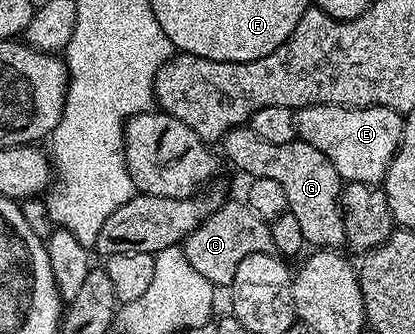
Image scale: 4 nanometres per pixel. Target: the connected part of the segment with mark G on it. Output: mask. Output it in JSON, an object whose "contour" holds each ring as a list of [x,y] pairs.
{"contour":[[[240,126],[226,132],[221,147],[228,162],[233,167],[248,172],[248,177],[260,176],[281,182],[287,199],[287,211],[293,214],[293,218],[297,218],[297,222],[301,222],[301,234],[312,249],[339,250],[346,245],[347,231],[343,210],[339,206],[344,181],[340,180],[333,162],[329,162],[321,150],[298,138],[280,144],[265,142],[265,138],[253,134],[249,126]]]}

